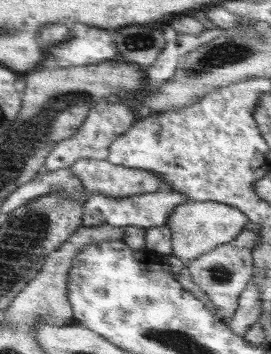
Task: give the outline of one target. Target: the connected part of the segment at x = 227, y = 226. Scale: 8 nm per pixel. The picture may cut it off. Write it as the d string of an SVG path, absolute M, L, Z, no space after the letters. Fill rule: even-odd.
M188 200L184 204L178 205L166 219L165 225L170 228L172 237L170 255L180 259L184 266L188 266L192 261L216 249L219 245L234 240L245 229L248 222L248 217L240 209L230 205Z

